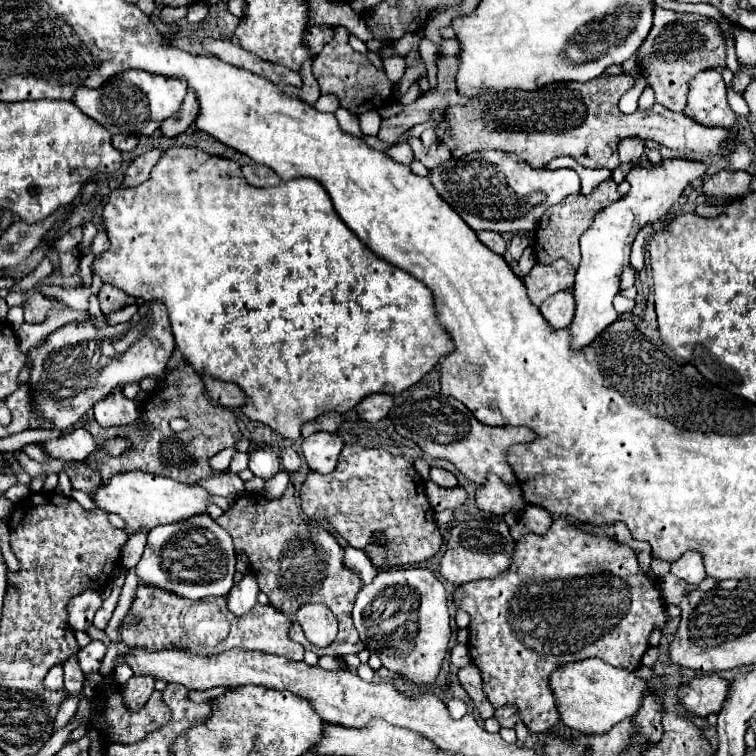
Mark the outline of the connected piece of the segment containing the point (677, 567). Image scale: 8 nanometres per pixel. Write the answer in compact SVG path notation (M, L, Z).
M685 552L677 562L671 564L671 574L693 586L701 584L707 578L703 556L699 556L699 552Z

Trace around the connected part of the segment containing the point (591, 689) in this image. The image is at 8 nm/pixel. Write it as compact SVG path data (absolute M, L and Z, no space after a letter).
M587 658L583 662L571 662L557 668L555 674L549 676L549 686L555 696L559 718L567 728L583 734L605 734L611 726L631 718L637 712L645 690L645 680L599 658Z

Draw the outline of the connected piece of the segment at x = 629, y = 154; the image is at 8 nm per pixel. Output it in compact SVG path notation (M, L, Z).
M631 136L631 138L623 138L619 142L619 160L621 162L631 162L639 156L643 156L645 152L645 144L643 140L639 140L637 136Z

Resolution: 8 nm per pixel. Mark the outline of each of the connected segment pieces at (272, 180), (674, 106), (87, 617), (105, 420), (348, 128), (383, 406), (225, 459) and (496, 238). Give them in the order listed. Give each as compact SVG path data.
M249 164L249 166L243 166L241 170L243 170L245 180L257 188L277 186L281 182L281 178L269 166L263 166L263 164Z
M655 8L653 28L637 54L637 68L647 76L647 84L655 90L659 104L671 112L681 112L687 104L691 78L701 70L719 66L725 66L725 44L717 20Z
M81 592L67 604L67 614L71 616L71 628L75 630L87 630L93 624L95 612L101 608L101 596L97 592Z
M115 388L115 392L107 396L107 400L99 400L99 404L95 404L93 410L95 410L95 420L103 424L103 428L135 424L139 418L139 404L127 400L121 388Z
M339 108L339 110L335 112L335 116L337 116L337 120L339 120L341 130L345 130L347 134L355 134L355 136L359 136L359 138L363 136L361 130L359 130L359 120L357 120L355 114L351 114L351 112L345 110L345 108Z
M371 394L371 396L363 398L357 404L355 410L357 410L361 420L379 422L389 414L391 408L393 408L393 396L389 396L389 394Z
M234 447L226 448L210 459L210 465L215 471L224 471L229 468L230 462L236 453Z
M477 232L477 236L493 252L497 252L497 254L505 254L507 252L507 244L505 244L505 240L501 238L499 232Z

